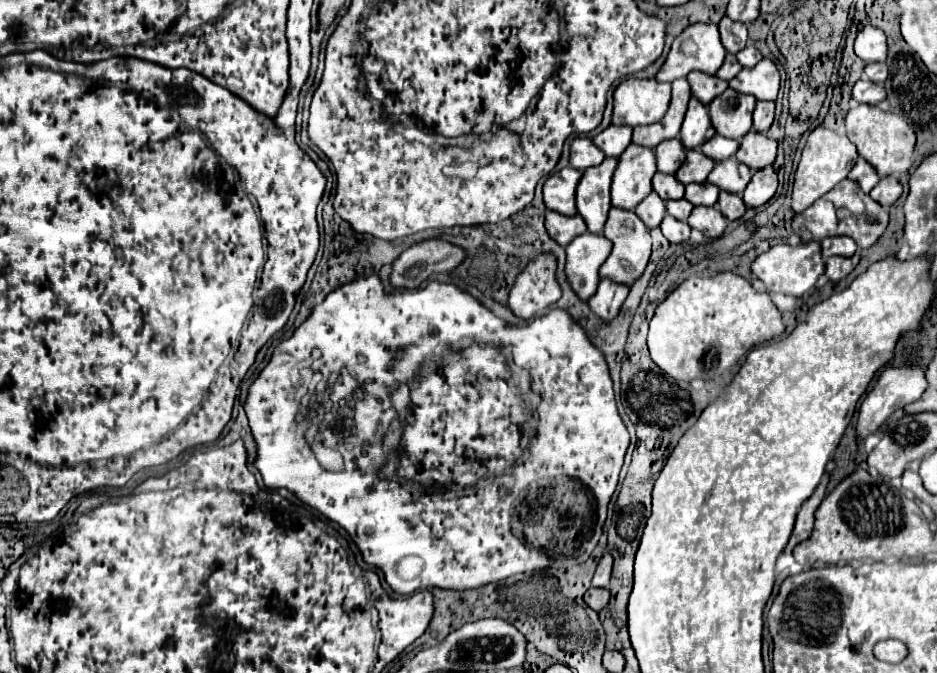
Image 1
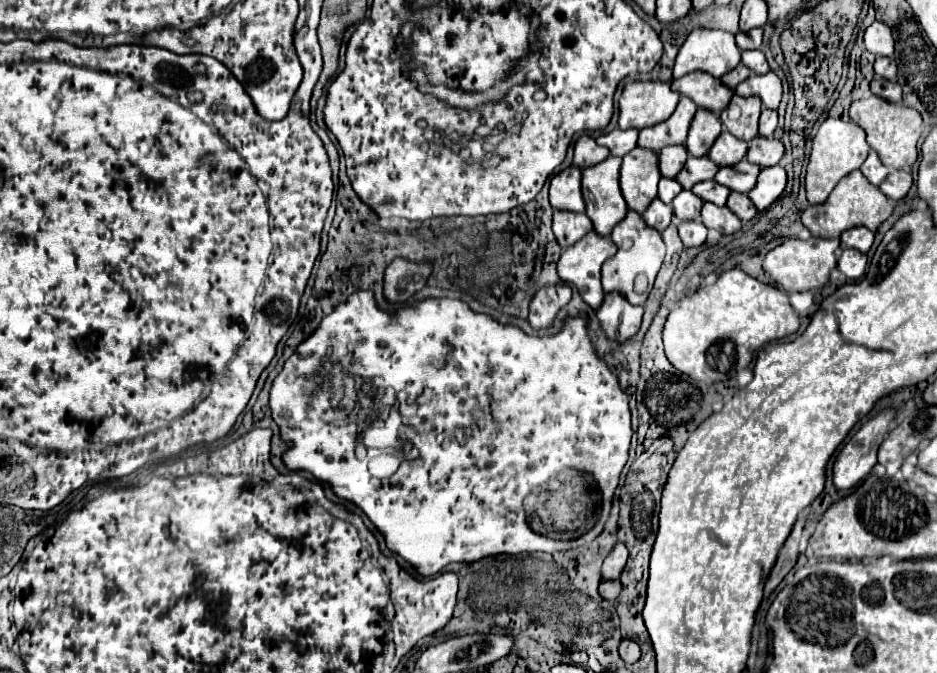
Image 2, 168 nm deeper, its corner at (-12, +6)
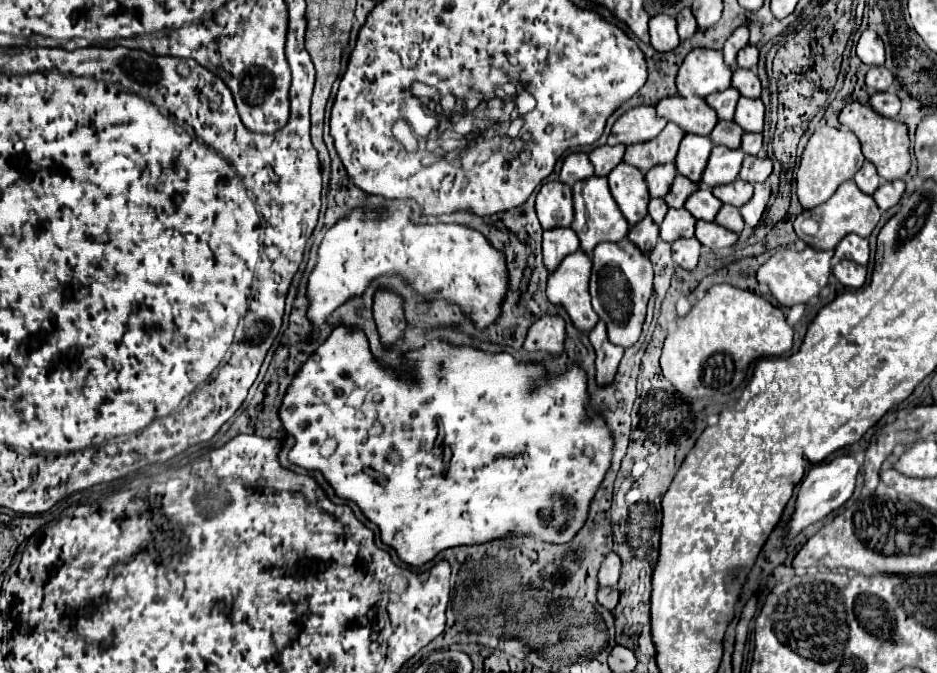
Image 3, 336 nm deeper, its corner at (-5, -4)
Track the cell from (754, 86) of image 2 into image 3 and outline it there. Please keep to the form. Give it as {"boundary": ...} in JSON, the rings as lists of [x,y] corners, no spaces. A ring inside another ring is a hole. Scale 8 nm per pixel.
{"boundary":[[[745,97],[739,99],[737,111],[735,111],[735,123],[745,133],[761,133],[763,117],[765,117],[765,107],[761,99],[745,99]]]}

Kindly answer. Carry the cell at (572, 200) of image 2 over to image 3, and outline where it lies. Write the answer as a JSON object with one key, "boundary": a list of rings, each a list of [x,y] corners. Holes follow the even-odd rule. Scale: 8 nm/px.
{"boundary":[[[561,181],[545,183],[535,201],[537,217],[543,229],[569,227],[573,223],[573,193],[571,187]]]}

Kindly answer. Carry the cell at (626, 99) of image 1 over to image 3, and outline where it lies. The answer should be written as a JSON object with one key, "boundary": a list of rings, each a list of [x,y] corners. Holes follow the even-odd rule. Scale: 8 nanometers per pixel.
{"boundary":[[[635,107],[621,115],[609,137],[609,145],[633,145],[633,143],[645,143],[655,139],[663,129],[667,121],[661,119],[655,111],[655,107]]]}

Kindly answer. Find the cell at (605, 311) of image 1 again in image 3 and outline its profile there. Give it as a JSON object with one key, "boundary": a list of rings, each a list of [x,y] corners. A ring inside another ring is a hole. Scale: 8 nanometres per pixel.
{"boundary":[[[597,323],[595,325],[595,329],[589,333],[589,341],[591,341],[591,345],[593,345],[595,353],[597,353],[597,359],[595,359],[597,385],[599,387],[607,387],[615,379],[619,361],[623,357],[623,349],[609,341],[605,323]]]}

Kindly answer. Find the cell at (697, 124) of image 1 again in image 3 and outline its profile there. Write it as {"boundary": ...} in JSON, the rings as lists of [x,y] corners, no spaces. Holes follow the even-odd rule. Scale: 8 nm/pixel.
{"boundary":[[[685,135],[679,145],[679,153],[675,157],[677,173],[691,179],[693,183],[699,183],[703,169],[707,165],[711,147],[713,147],[713,143],[709,143],[709,137]]]}

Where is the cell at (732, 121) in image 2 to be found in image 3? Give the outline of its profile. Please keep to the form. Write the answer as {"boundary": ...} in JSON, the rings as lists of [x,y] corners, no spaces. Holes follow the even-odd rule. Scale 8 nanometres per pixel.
{"boundary":[[[719,121],[711,131],[711,141],[713,145],[725,145],[729,149],[737,149],[741,145],[741,135],[743,135],[741,127],[737,127],[733,121],[729,123]]]}

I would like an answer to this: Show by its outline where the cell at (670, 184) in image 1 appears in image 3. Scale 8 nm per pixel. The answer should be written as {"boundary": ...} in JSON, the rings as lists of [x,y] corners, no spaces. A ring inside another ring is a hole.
{"boundary":[[[651,199],[649,201],[649,215],[651,215],[653,223],[661,225],[661,221],[665,219],[665,213],[667,213],[667,207],[665,207],[663,199]]]}

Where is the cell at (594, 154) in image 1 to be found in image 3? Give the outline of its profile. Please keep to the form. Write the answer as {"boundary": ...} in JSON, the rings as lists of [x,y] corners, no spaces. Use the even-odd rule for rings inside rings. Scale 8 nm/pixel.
{"boundary":[[[569,153],[563,161],[559,179],[561,179],[561,183],[573,185],[575,181],[589,179],[591,175],[593,175],[593,165],[589,163],[587,155],[585,153]]]}

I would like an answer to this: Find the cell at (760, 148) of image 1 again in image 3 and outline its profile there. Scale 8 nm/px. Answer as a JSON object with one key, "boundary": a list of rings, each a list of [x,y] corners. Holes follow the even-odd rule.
{"boundary":[[[747,155],[745,161],[743,161],[743,167],[741,167],[741,173],[739,177],[751,185],[755,183],[763,183],[767,177],[771,175],[771,161],[769,159],[759,159],[759,157],[751,157]]]}

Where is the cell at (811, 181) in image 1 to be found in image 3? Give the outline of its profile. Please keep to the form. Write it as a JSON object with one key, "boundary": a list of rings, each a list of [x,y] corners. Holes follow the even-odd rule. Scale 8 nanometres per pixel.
{"boundary":[[[817,127],[811,135],[799,163],[797,171],[797,195],[803,205],[803,209],[813,209],[821,203],[825,203],[835,189],[853,179],[853,175],[861,169],[865,157],[861,153],[859,139],[849,129],[837,129],[837,127]]]}

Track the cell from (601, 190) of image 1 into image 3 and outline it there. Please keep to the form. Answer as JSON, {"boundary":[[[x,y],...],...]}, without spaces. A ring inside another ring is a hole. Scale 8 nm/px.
{"boundary":[[[593,175],[581,183],[575,183],[573,185],[573,203],[575,203],[575,219],[573,219],[571,229],[577,233],[577,237],[581,241],[579,249],[583,253],[591,255],[599,243],[603,243],[603,241],[619,243],[621,239],[627,237],[629,223],[625,221],[619,207],[615,205],[615,199],[607,187],[607,177]]]}

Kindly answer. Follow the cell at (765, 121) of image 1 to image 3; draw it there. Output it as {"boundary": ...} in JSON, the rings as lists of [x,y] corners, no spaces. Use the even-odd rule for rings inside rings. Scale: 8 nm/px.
{"boundary":[[[745,133],[745,135],[741,137],[741,151],[743,151],[745,155],[757,155],[759,149],[761,149],[761,143],[763,143],[763,135],[761,135],[761,133],[757,133],[757,135]]]}

